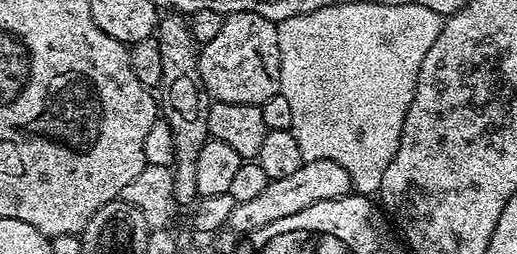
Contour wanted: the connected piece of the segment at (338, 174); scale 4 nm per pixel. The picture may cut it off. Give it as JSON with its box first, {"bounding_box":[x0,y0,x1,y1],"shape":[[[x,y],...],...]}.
{"bounding_box":[228,160,353,236],"shape":[[[335,160],[305,161],[291,176],[272,179],[263,192],[258,192],[251,200],[243,200],[237,204],[235,212],[231,212],[228,229],[234,230],[237,236],[248,236],[259,228],[267,228],[267,224],[275,224],[275,220],[283,220],[283,216],[295,216],[295,212],[303,212],[303,208],[311,208],[311,204],[319,204],[323,200],[335,200],[353,190],[351,176]]]}

